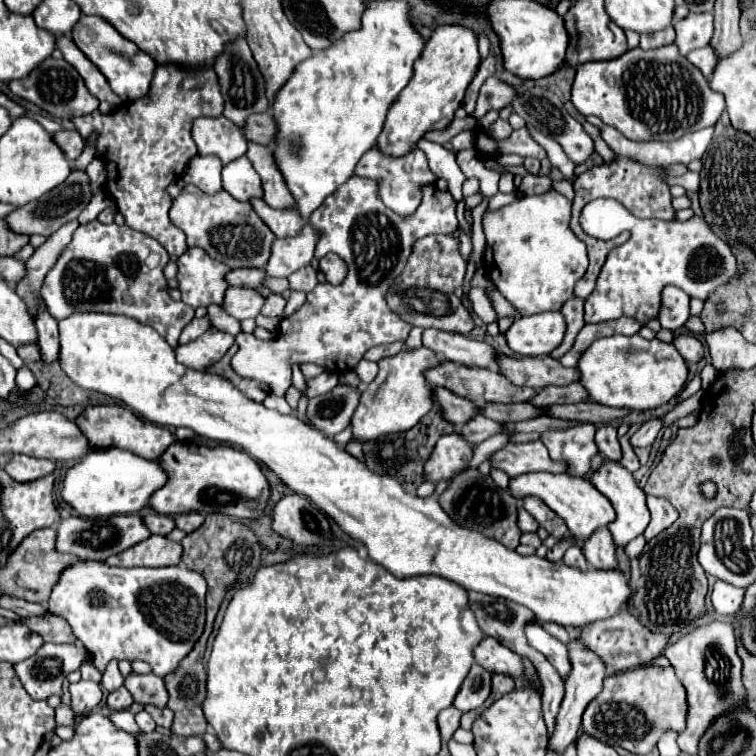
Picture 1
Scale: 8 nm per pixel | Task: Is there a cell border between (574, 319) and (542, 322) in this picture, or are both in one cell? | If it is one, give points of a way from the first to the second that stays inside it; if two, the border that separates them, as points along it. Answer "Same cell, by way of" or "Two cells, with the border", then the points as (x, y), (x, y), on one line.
Two cells, with the border (550, 355), (561, 345), (567, 330), (565, 318), (560, 311)

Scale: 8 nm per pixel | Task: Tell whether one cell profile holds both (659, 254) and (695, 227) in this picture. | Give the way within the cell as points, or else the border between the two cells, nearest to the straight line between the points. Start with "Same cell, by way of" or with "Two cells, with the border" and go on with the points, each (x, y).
Same cell, by way of (675, 238)

